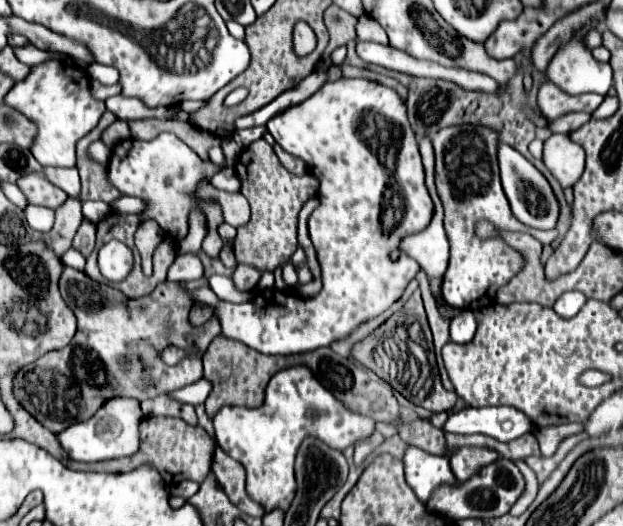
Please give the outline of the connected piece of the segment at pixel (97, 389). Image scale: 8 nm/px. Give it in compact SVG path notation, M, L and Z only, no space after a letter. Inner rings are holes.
M66 267L60 279L60 291L78 319L78 331L70 345L54 351L54 387L48 387L48 391L16 393L18 401L26 405L26 411L50 431L62 433L70 425L94 417L114 397L132 397L142 403L202 379L200 359L186 359L186 363L174 367L162 361L162 349L166 347L190 347L190 343L198 343L198 347L207 349L220 333L218 319L214 317L200 327L190 325L188 311L192 305L178 283L166 281L150 295L130 299L122 291L96 283L86 273ZM124 359L128 367L122 367Z

